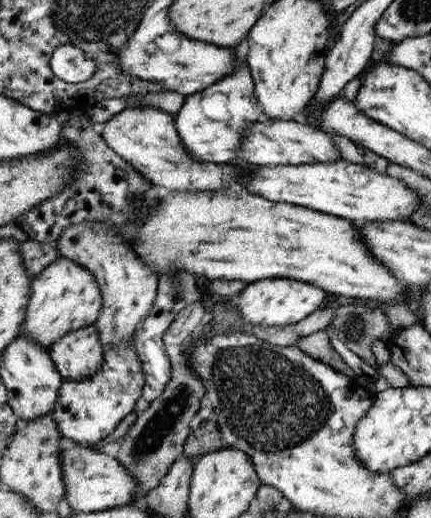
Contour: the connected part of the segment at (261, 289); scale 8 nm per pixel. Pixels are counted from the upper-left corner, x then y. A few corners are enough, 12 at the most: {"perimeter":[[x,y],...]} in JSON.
{"perimeter":[[295,279],[251,282],[232,300],[245,324],[299,324],[325,292]]}

